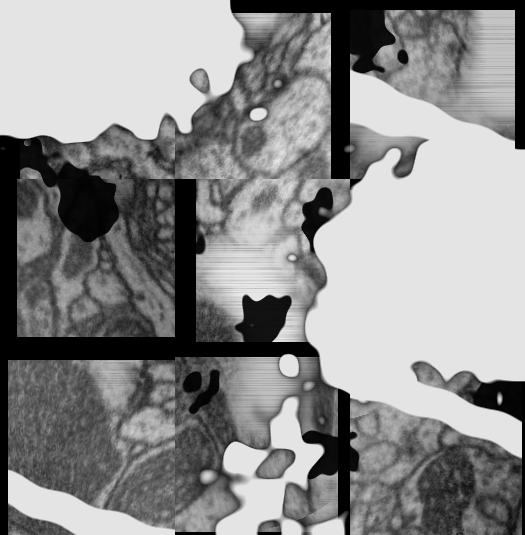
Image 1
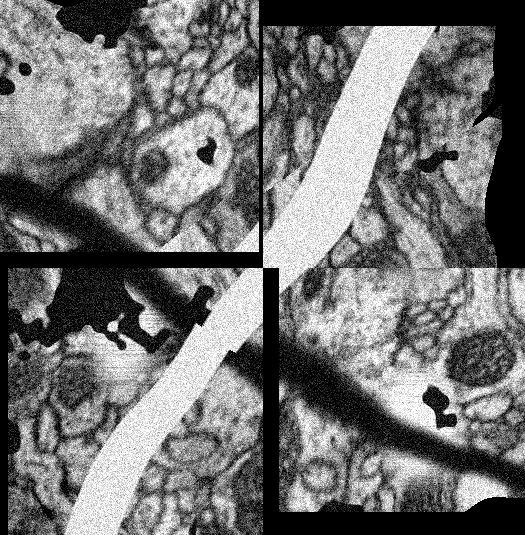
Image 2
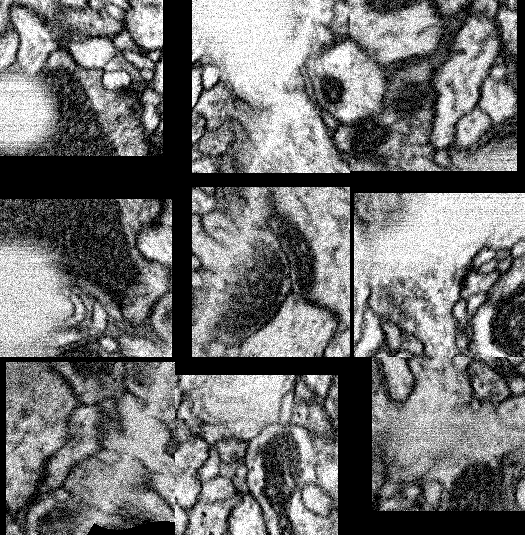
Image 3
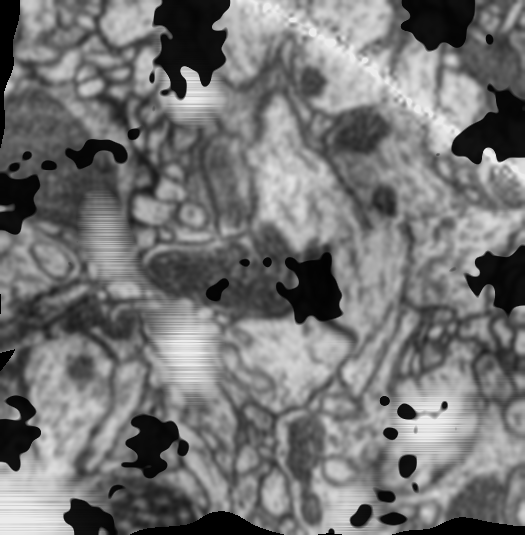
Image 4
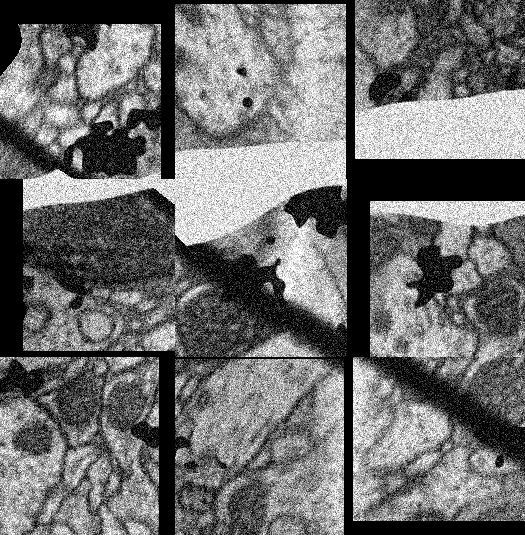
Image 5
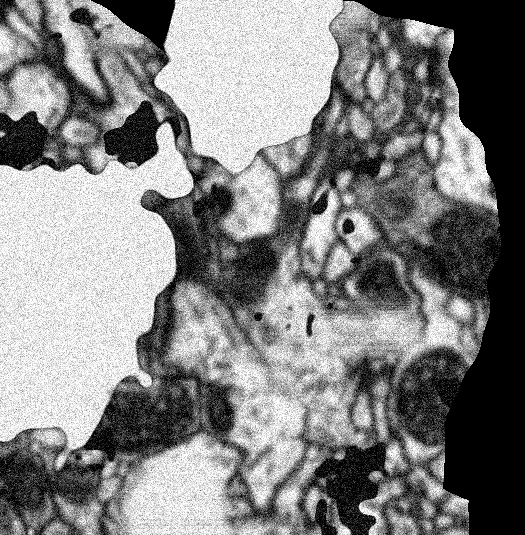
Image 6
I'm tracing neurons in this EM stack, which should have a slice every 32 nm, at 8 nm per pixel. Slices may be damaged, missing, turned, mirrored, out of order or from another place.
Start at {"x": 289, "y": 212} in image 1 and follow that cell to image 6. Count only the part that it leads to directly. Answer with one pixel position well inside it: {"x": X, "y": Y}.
{"x": 75, "y": 131}

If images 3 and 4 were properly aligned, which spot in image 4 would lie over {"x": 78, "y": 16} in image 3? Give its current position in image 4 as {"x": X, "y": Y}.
{"x": 45, "y": 37}

